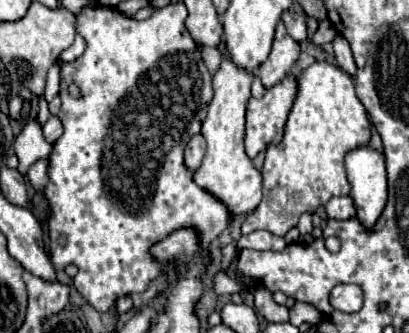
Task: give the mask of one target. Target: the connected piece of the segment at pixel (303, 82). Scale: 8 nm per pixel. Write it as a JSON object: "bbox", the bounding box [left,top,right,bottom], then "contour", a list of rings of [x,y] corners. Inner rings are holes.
{"bbox":[242,61,370,237],"contour":[[[316,61],[296,75],[298,91],[288,113],[284,137],[278,145],[268,147],[262,167],[264,199],[246,217],[242,235],[266,229],[284,237],[296,227],[302,213],[314,213],[330,197],[348,195],[350,185],[344,169],[344,155],[370,141],[370,119],[356,97],[354,81],[348,73],[326,61]]]}

